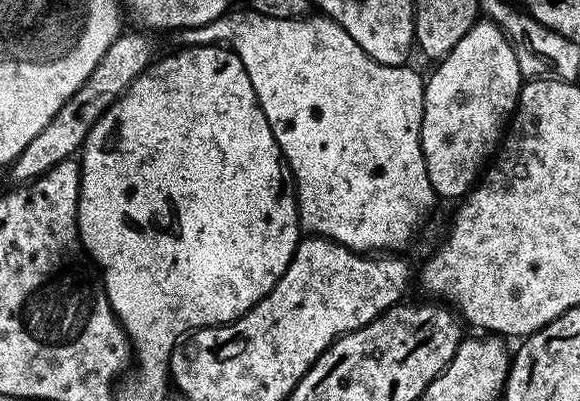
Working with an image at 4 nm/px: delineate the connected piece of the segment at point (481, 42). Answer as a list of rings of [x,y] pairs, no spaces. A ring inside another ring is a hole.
[[[487,18],[477,19],[462,42],[458,42],[458,46],[454,46],[454,50],[450,50],[450,54],[433,68],[436,69],[433,70],[432,77],[427,77],[424,86],[424,117],[420,141],[430,186],[436,191],[437,197],[444,199],[445,196],[446,199],[455,201],[472,191],[481,179],[486,165],[501,147],[502,137],[516,111],[516,103],[520,101],[522,77],[518,58],[514,54],[512,43],[508,41],[508,35],[493,20]]]

